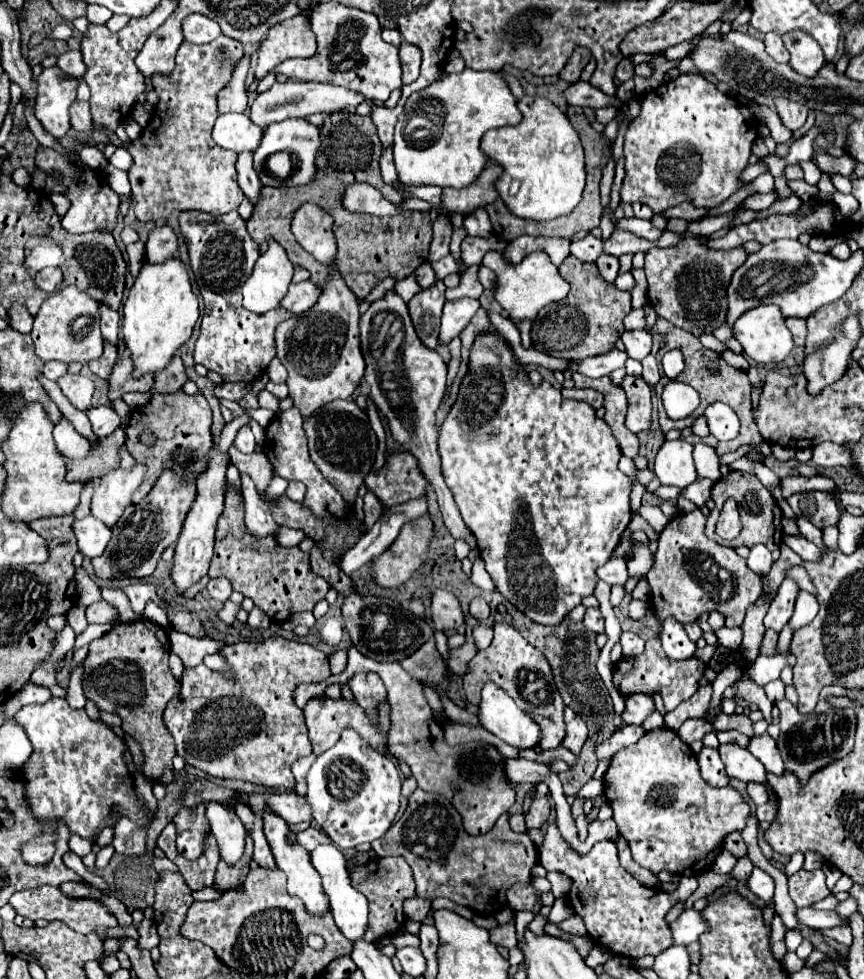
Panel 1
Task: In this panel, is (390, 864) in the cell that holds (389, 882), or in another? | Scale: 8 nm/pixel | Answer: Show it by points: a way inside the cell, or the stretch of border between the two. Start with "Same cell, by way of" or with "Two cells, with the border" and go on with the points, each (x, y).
Same cell, by way of (394, 874)

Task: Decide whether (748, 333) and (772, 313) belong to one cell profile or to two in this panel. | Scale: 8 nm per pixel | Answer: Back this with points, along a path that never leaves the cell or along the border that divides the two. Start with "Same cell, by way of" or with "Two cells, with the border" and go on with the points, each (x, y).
Same cell, by way of (759, 324)

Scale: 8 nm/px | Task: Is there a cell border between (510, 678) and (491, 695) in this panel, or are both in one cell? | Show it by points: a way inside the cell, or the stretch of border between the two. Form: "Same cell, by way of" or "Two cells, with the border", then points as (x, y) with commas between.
Two cells, with the border (478, 706), (481, 701), (482, 688), (486, 683), (492, 681), (500, 689), (503, 689), (522, 711), (528, 713), (540, 725), (542, 732), (541, 747)

